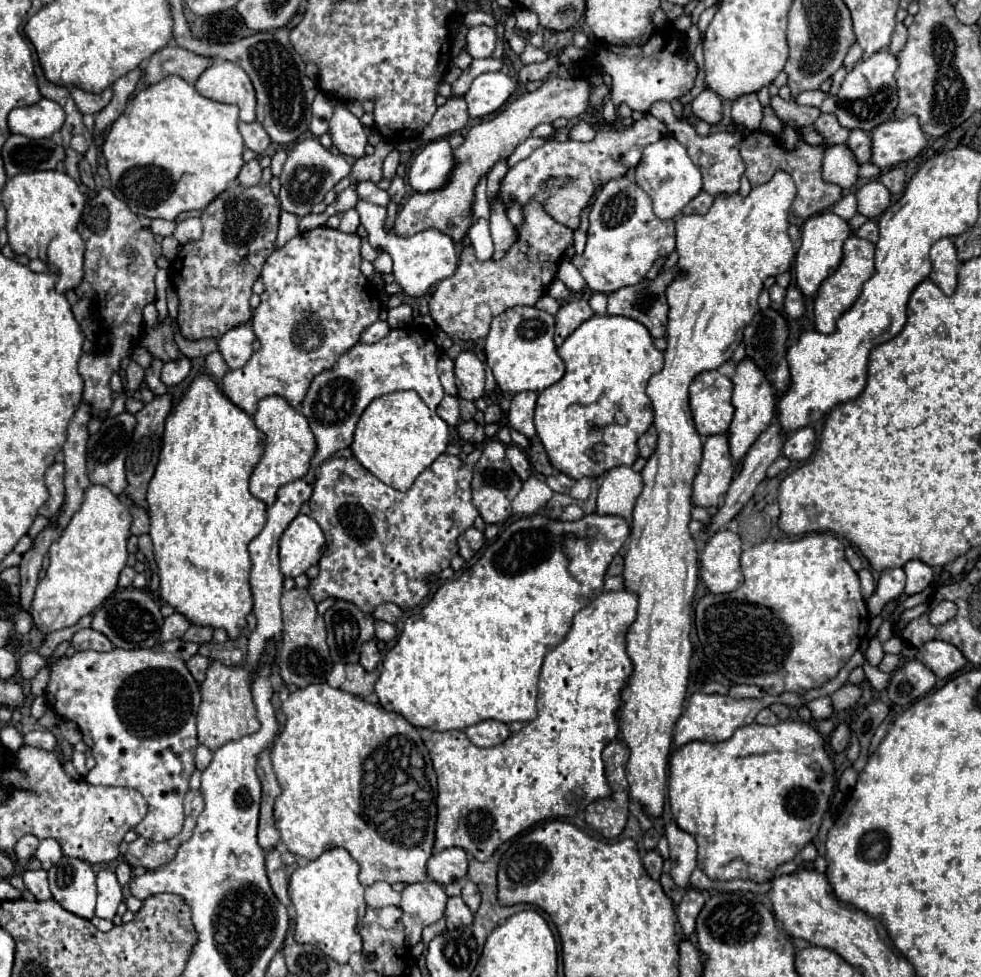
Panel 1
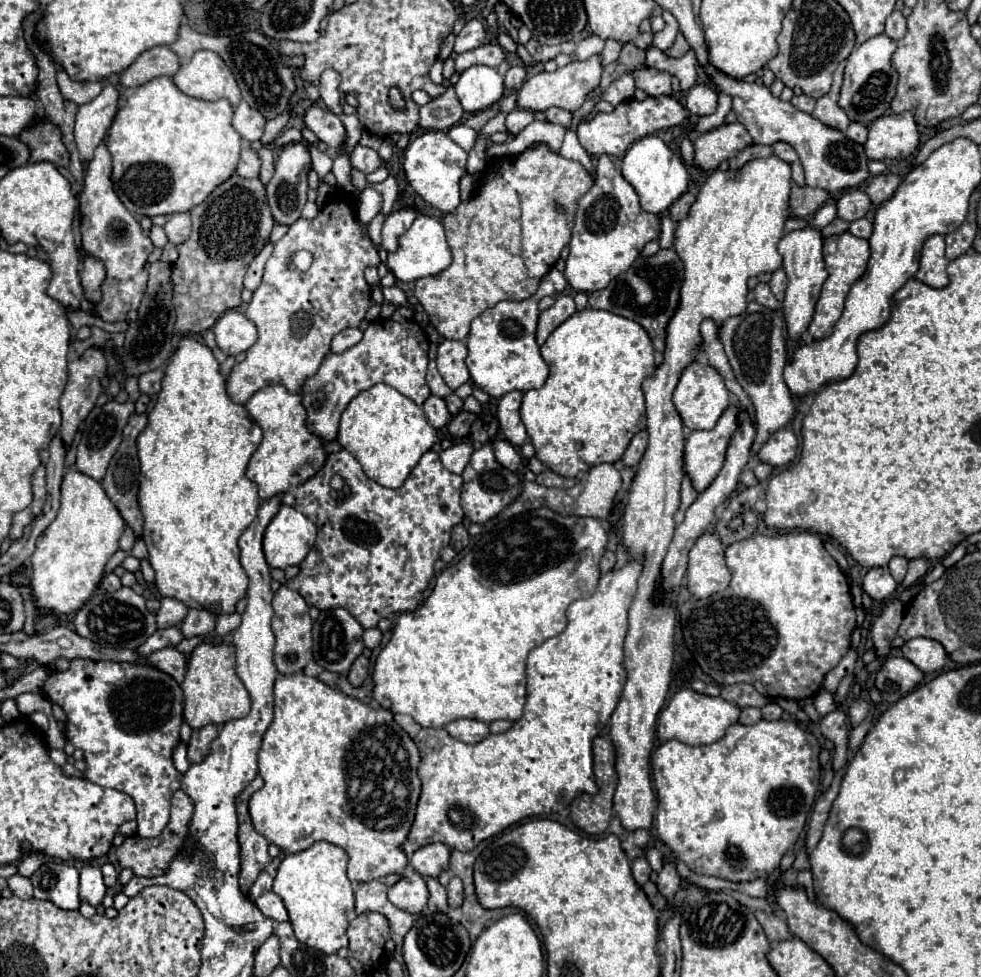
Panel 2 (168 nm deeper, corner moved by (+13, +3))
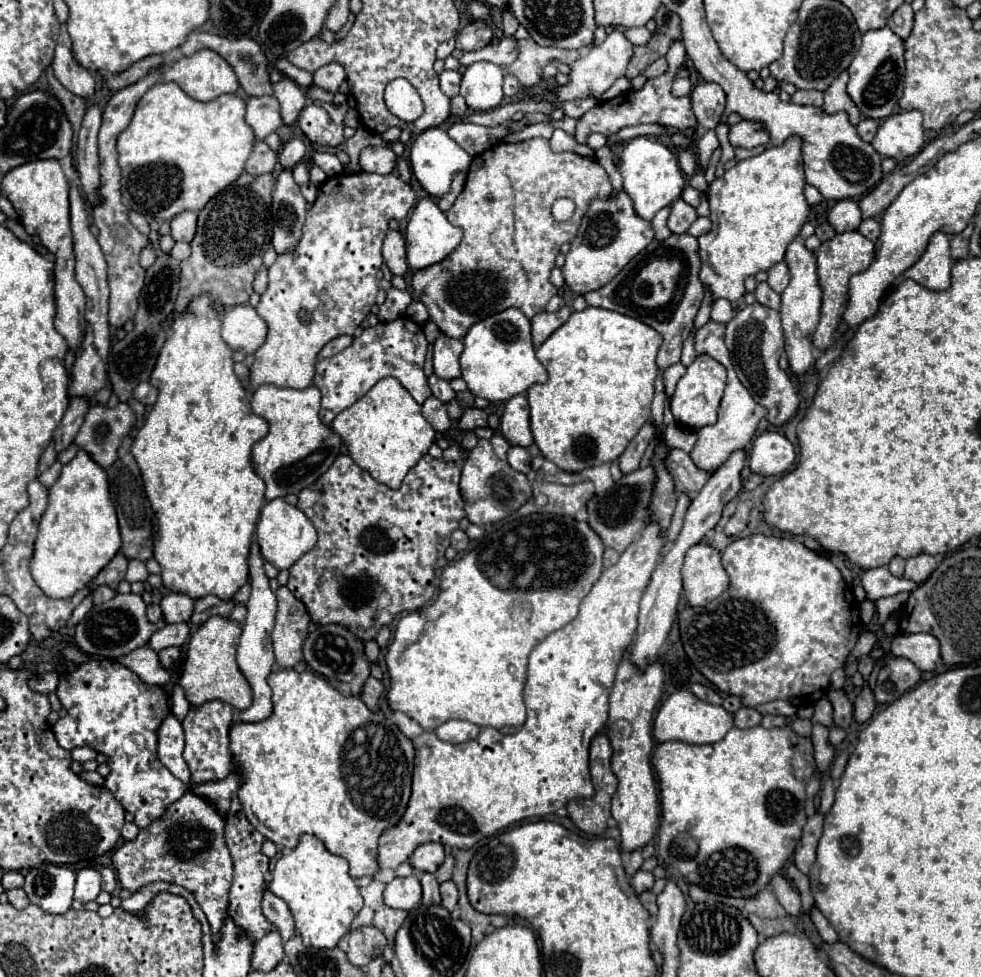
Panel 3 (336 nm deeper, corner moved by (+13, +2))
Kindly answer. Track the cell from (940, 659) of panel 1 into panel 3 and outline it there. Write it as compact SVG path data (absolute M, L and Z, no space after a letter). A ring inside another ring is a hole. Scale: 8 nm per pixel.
M930 633L894 635L890 651L894 657L910 659L920 671L934 671L940 659L940 643Z

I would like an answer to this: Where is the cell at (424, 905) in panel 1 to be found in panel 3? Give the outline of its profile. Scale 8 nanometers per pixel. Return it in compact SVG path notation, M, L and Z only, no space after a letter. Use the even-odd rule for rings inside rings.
M410 875L410 877L396 877L392 879L386 889L384 889L384 903L392 909L412 909L420 903L422 899L422 889L420 889L420 881Z

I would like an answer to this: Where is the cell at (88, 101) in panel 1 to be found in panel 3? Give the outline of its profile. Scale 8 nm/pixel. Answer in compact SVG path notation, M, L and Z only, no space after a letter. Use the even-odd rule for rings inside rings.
M56 45L52 69L56 79L74 95L80 97L90 97L94 95L94 79L92 75L80 67L72 55L72 51L64 45Z

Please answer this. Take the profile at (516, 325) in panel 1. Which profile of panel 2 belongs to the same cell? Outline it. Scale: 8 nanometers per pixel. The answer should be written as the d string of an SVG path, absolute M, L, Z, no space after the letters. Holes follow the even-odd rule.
M504 300L488 308L474 318L468 334L468 358L466 366L470 370L472 382L486 394L500 398L512 390L532 390L540 388L548 378L548 364L544 362L540 348L536 344L536 324L538 324L538 300L512 302Z

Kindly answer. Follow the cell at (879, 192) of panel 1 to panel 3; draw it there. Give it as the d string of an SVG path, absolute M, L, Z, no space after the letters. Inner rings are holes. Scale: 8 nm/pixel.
M854 199L838 201L828 213L828 223L834 227L836 233L858 229L858 225L862 223L862 215L860 215L858 203Z

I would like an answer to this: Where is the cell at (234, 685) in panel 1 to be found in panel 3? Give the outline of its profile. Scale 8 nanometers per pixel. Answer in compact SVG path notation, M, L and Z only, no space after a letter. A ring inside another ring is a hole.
M210 617L210 621L202 623L196 633L190 637L184 671L180 677L180 685L186 691L186 697L190 705L202 705L212 699L220 699L236 707L238 711L244 711L252 705L252 689L246 677L242 675L238 663L236 663L236 649L238 639L242 633L242 625L234 619L226 617Z

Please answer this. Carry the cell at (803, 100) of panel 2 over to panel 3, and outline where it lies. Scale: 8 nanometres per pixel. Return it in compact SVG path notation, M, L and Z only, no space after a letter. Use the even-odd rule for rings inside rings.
M796 91L790 99L790 103L794 105L814 105L814 107L820 107L822 101L824 101L822 91Z

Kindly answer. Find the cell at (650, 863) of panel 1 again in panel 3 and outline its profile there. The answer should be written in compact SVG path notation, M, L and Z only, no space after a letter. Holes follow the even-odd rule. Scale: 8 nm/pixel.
M638 871L632 879L630 879L630 885L632 889L640 895L644 891L650 891L652 885L654 885L654 875L650 871Z

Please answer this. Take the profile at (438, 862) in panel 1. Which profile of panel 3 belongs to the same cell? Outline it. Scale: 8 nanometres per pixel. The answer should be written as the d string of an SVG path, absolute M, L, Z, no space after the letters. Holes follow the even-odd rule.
M424 843L416 847L416 851L410 855L408 863L418 871L434 873L444 861L444 847L440 843Z

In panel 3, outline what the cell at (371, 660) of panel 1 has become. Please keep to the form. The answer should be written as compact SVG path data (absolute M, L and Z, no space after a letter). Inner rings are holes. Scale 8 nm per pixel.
M370 677L368 681L366 681L366 685L364 685L364 691L362 691L362 701L366 703L366 707L370 709L370 711L380 711L380 697L382 697L382 691L384 691L384 685L378 681L378 679L374 679L374 677Z

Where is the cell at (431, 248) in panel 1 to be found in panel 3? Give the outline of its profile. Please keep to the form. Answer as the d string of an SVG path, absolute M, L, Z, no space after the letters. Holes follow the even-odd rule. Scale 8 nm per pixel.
M424 197L416 203L416 207L412 211L408 227L404 231L404 239L406 239L408 267L412 271L418 271L418 269L424 269L424 267L444 261L456 249L456 245L462 241L462 227L456 227L446 219L446 213L440 211L436 199Z

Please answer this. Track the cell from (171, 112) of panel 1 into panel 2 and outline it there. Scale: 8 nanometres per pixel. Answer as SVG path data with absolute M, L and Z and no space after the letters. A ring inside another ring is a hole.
M158 76L134 92L116 112L108 130L106 146L112 154L112 182L118 198L134 216L158 216L188 212L224 180L228 180L238 164L242 138L232 128L234 108L228 100L206 102L186 96L168 76Z

